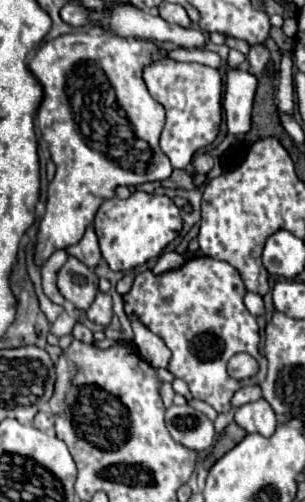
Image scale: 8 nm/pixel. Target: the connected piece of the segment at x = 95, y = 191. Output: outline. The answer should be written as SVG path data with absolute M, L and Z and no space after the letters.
M97 26L65 34L45 42L29 62L31 74L43 88L43 100L37 110L39 130L49 146L55 164L55 178L47 188L47 208L39 224L39 242L35 248L35 262L43 264L55 250L77 244L93 222L93 216L103 200L115 196L117 186L139 186L145 182L167 180L173 172L169 158L159 148L161 128L165 124L165 110L145 88L143 68L157 62L161 52L155 42L141 38L123 38Z

